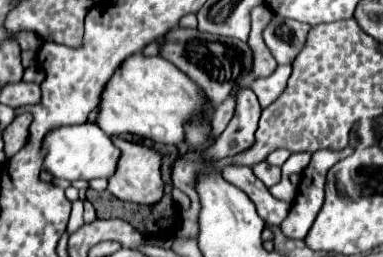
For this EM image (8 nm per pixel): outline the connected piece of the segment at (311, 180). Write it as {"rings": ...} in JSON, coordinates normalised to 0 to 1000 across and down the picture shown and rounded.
{"rings":[[[919,572],[893,580],[893,588],[836,580],[830,595],[815,595],[804,650],[789,665],[778,759],[762,782],[752,844],[731,875],[736,907],[747,922],[794,930],[804,914],[804,899],[846,790],[846,712],[851,712],[856,658],[919,595],[924,595]]]}

